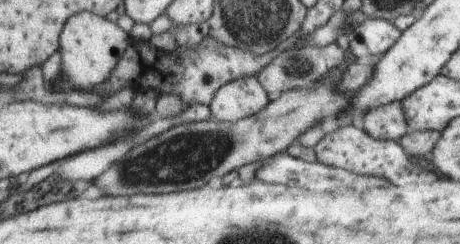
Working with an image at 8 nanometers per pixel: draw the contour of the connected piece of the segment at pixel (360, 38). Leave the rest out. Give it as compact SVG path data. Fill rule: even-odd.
M367 18L350 33L351 53L356 58L385 54L385 51L399 39L399 35L401 32L393 22Z

